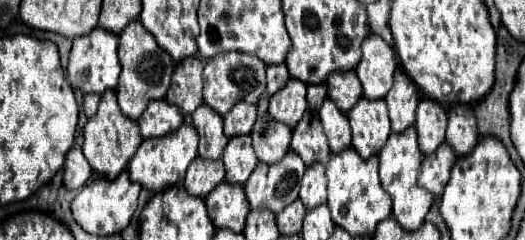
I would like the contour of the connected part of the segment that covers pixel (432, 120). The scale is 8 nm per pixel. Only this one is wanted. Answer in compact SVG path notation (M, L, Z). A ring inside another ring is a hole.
M423 98L417 106L417 120L415 128L419 134L419 148L423 154L431 154L437 150L439 144L445 142L445 128L447 128L447 112L435 100Z

